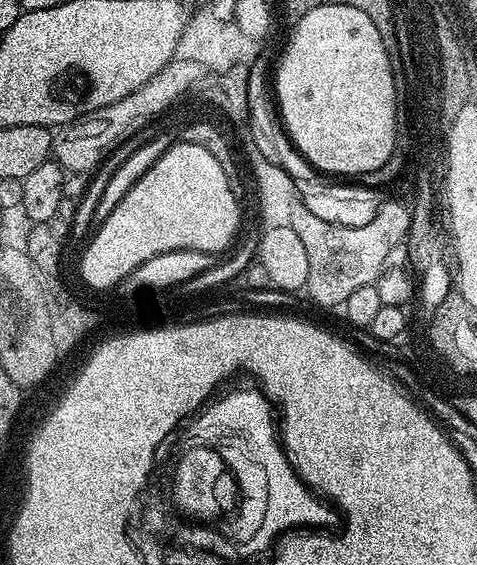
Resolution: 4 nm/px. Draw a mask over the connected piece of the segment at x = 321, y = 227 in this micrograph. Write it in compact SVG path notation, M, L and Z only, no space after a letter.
M385 199L378 208L378 213L371 223L363 227L339 226L319 219L305 206L297 217L293 217L290 227L303 239L303 247L307 247L307 267L309 283L307 294L317 305L344 306L347 295L351 295L358 287L374 284L379 275L379 267L383 267L383 259L391 247L402 244L409 236L410 206L401 201Z

